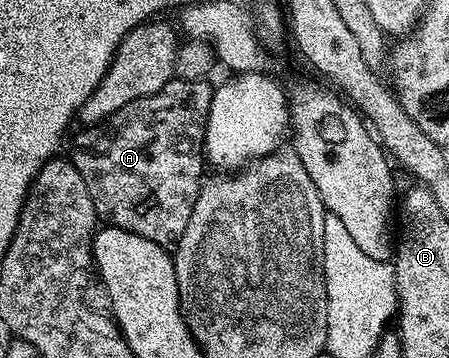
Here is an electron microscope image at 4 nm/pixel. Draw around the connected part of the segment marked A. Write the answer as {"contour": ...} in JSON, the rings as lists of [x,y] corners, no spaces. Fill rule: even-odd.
{"contour":[[[171,79],[165,87],[157,90],[157,94],[149,94],[145,98],[137,98],[129,102],[129,106],[121,106],[109,118],[105,118],[99,124],[92,124],[86,130],[75,136],[75,145],[71,148],[69,159],[71,164],[85,178],[85,186],[89,186],[89,198],[93,198],[95,215],[104,225],[112,228],[120,228],[133,234],[141,234],[141,238],[149,238],[149,242],[157,242],[162,248],[174,249],[179,243],[181,234],[185,234],[185,226],[189,226],[189,214],[193,214],[193,206],[197,202],[201,191],[201,181],[204,179],[205,169],[205,141],[207,138],[207,119],[209,118],[209,106],[211,105],[212,85],[207,80],[181,80]]]}

